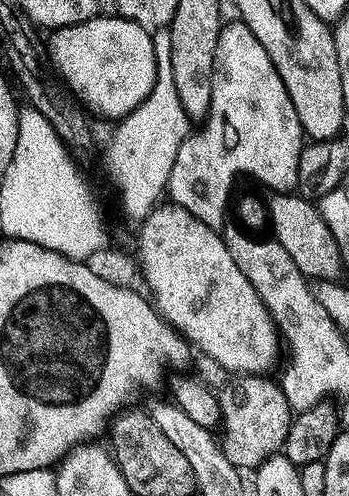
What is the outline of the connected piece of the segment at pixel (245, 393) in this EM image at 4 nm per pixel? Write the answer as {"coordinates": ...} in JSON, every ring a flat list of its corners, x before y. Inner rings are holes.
{"coordinates":[[242,374,233,377,233,382,226,383,224,391,219,391,220,426,224,435,220,434,218,441,226,460,238,468,260,466,266,459,284,449,294,411,279,381,272,379,271,382,270,379,263,374]]}

